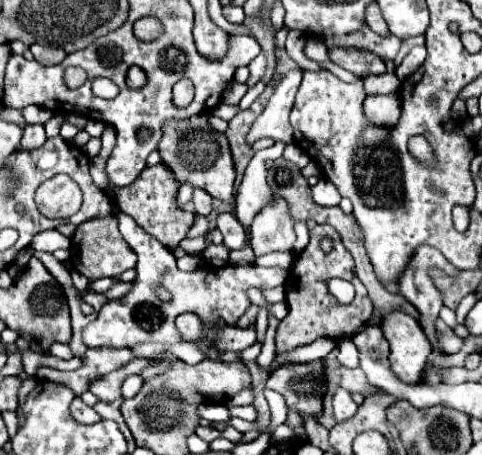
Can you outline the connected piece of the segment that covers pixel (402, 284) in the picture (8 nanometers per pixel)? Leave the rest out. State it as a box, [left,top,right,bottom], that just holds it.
[399,245,459,353]

